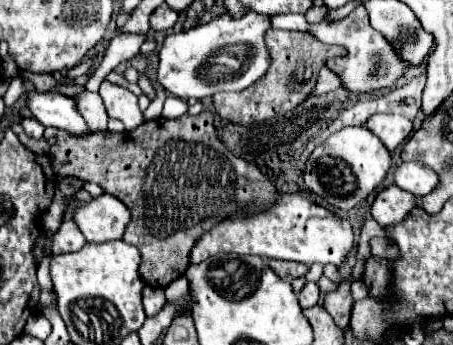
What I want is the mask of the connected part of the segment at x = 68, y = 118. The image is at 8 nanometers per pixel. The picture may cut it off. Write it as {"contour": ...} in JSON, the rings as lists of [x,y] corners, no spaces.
{"contour":[[[28,92],[26,104],[32,112],[32,116],[44,124],[68,130],[74,136],[82,136],[90,132],[84,118],[76,112],[76,102],[68,96],[62,96],[60,92]]]}

